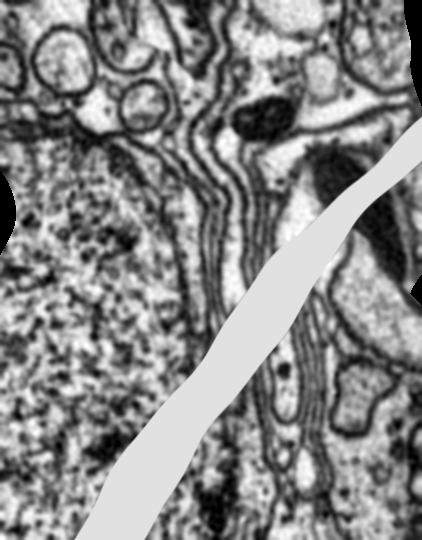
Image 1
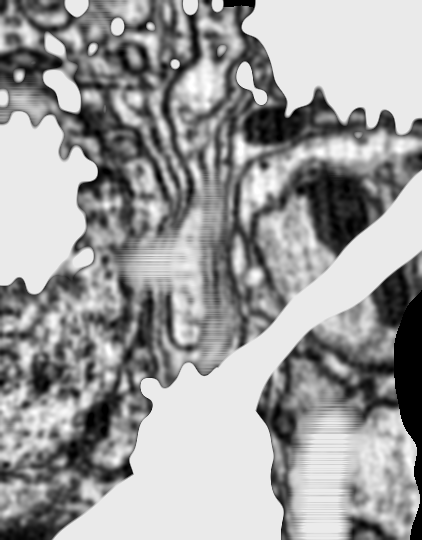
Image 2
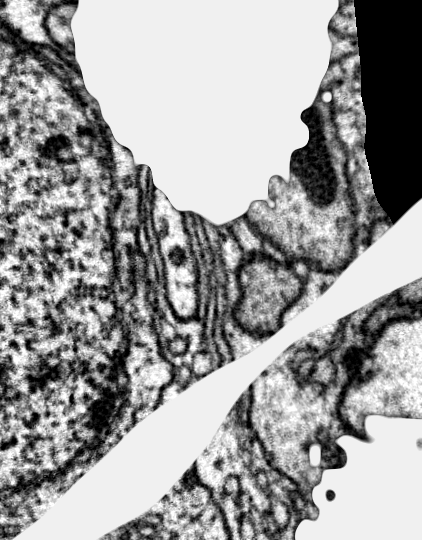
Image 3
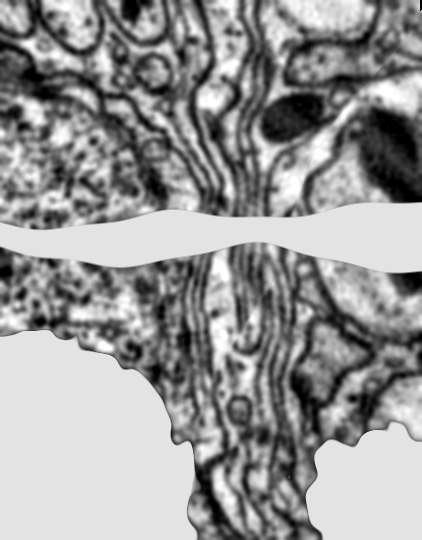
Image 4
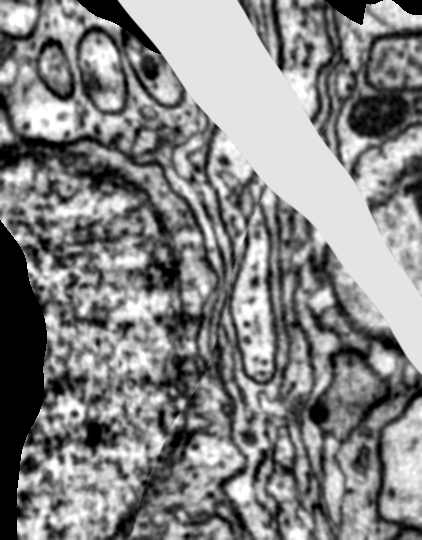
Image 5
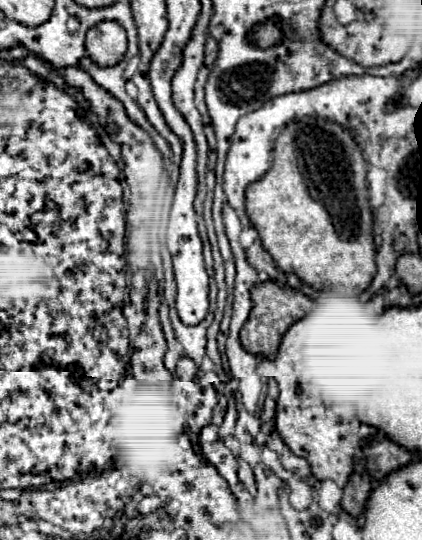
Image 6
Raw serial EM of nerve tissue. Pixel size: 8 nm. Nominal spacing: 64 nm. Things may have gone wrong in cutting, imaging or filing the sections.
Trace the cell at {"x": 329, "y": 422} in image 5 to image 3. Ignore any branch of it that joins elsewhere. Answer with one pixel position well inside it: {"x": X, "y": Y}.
{"x": 267, "y": 287}

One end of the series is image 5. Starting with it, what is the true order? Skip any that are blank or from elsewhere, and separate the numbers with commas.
5, 2, 4, 6, 1, 3

